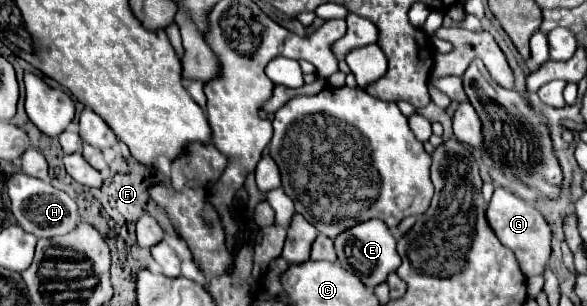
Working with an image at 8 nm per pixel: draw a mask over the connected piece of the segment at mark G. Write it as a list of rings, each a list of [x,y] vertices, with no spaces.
[[[496,188],[492,200],[488,202],[488,210],[486,210],[488,222],[494,228],[496,236],[502,240],[502,244],[506,244],[508,248],[512,248],[512,252],[516,254],[516,260],[522,268],[522,274],[526,278],[530,276],[538,276],[544,274],[550,254],[552,254],[552,230],[548,226],[548,222],[544,220],[544,216],[528,202],[524,202],[522,198],[518,198],[516,194],[504,190],[504,188]]]

